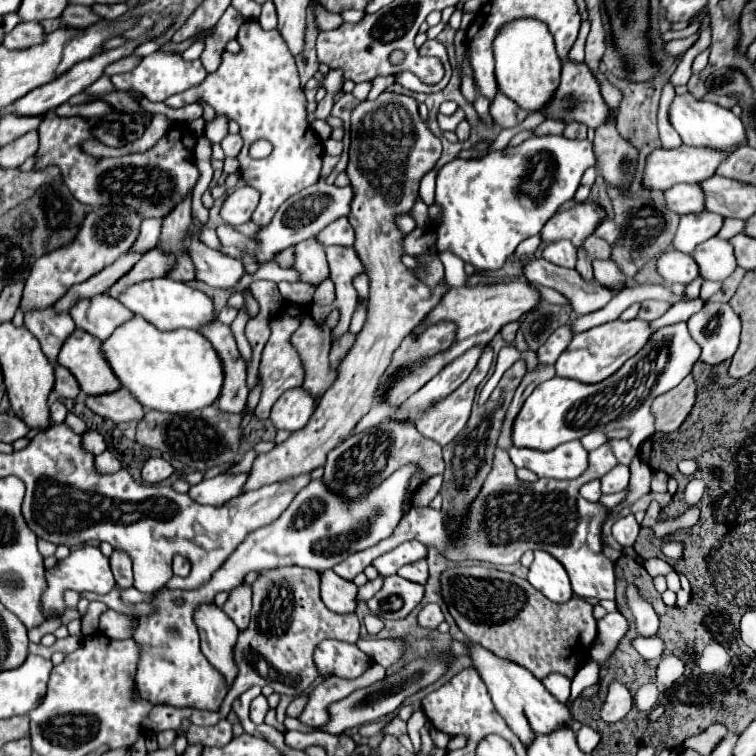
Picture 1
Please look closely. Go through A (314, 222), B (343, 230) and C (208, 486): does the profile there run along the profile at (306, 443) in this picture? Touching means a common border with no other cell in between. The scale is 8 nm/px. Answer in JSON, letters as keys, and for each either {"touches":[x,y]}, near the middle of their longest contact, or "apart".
{"A":{"touches":[352,199]},"B":{"touches":[352,228]},"C":{"touches":[244,482]}}

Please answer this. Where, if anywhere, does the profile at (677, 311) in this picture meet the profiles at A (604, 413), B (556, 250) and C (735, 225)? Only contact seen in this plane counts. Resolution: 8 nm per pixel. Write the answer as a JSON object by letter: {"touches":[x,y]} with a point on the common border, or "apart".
{"A":{"touches":[669,324]},"B":"apart","C":"apart"}

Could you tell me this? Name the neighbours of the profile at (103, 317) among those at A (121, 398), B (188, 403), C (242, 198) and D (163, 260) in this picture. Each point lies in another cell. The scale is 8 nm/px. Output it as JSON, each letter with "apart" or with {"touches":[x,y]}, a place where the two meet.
{"A":"apart","B":{"touches":[118,327]},"C":"apart","D":{"touches":[110,296]}}

